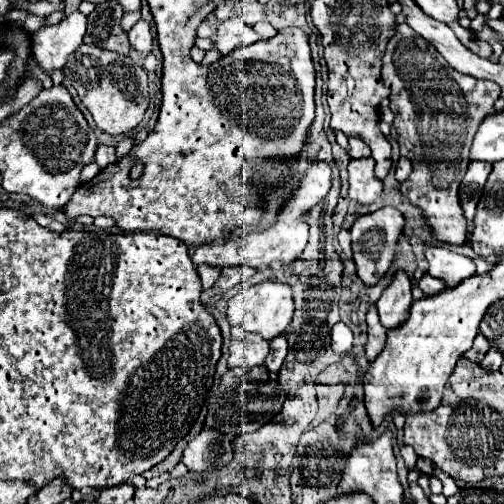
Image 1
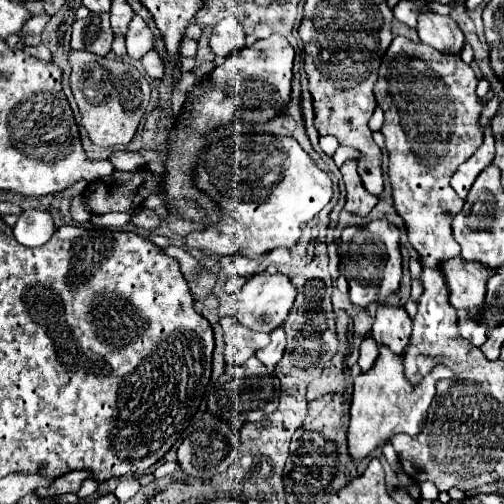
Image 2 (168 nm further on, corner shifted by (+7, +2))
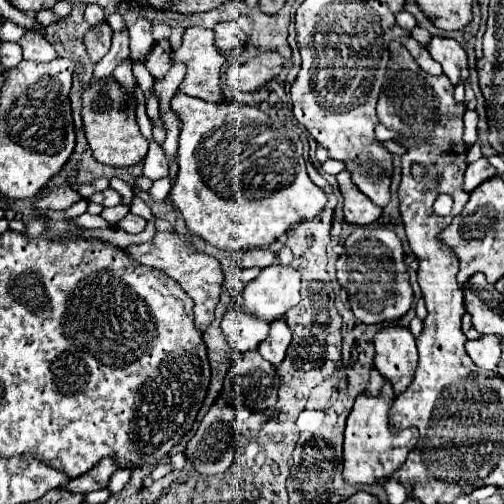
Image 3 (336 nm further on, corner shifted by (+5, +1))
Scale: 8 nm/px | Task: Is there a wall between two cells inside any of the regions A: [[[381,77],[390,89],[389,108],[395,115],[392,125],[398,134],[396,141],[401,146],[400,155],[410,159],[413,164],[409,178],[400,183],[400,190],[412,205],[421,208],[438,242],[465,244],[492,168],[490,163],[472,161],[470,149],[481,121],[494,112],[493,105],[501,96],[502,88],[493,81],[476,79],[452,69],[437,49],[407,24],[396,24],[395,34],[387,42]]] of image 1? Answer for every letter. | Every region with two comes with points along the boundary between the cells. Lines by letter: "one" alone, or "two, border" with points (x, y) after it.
A: two, border (471, 160), (457, 191), (458, 203), (469, 228)

